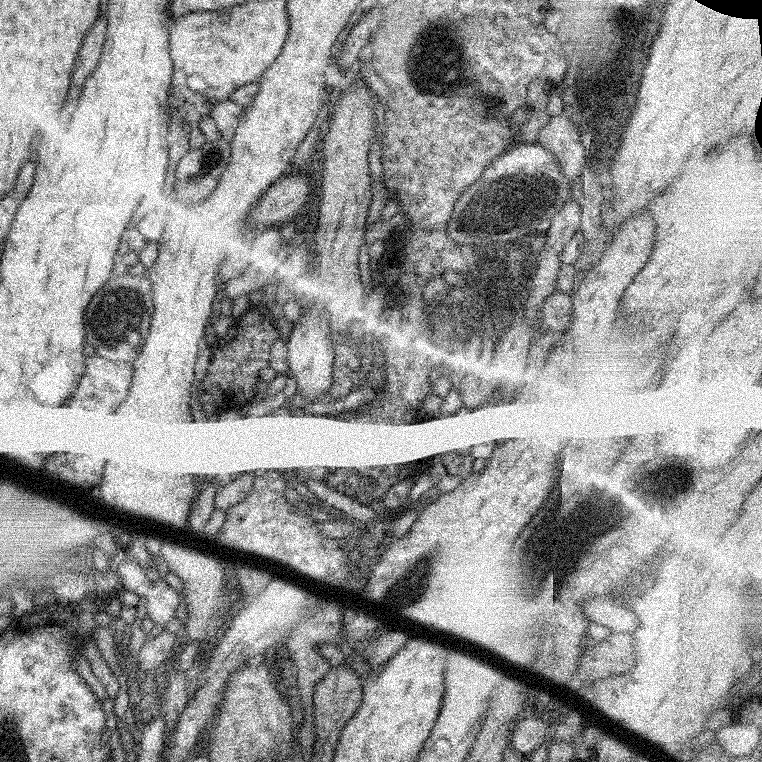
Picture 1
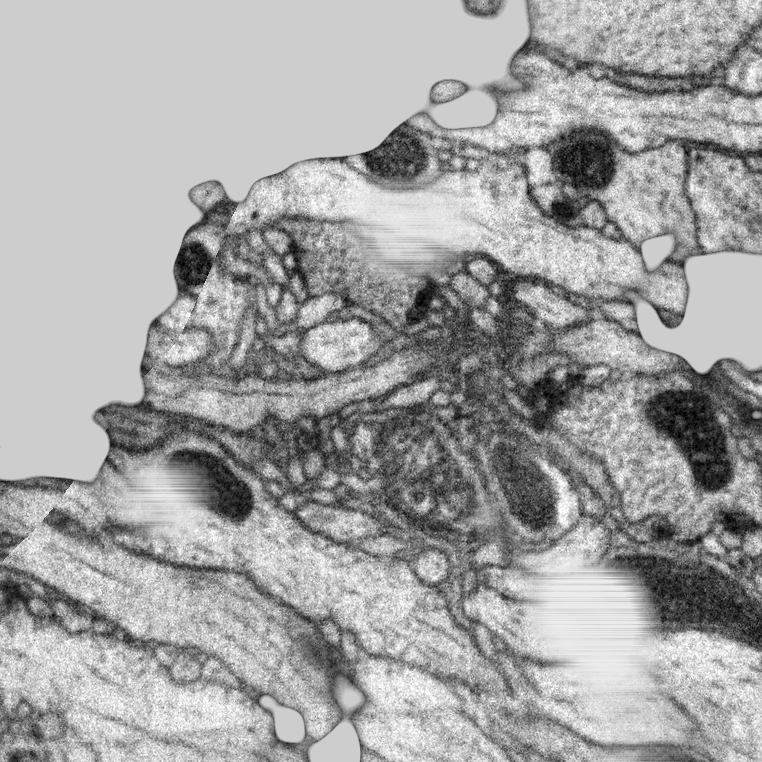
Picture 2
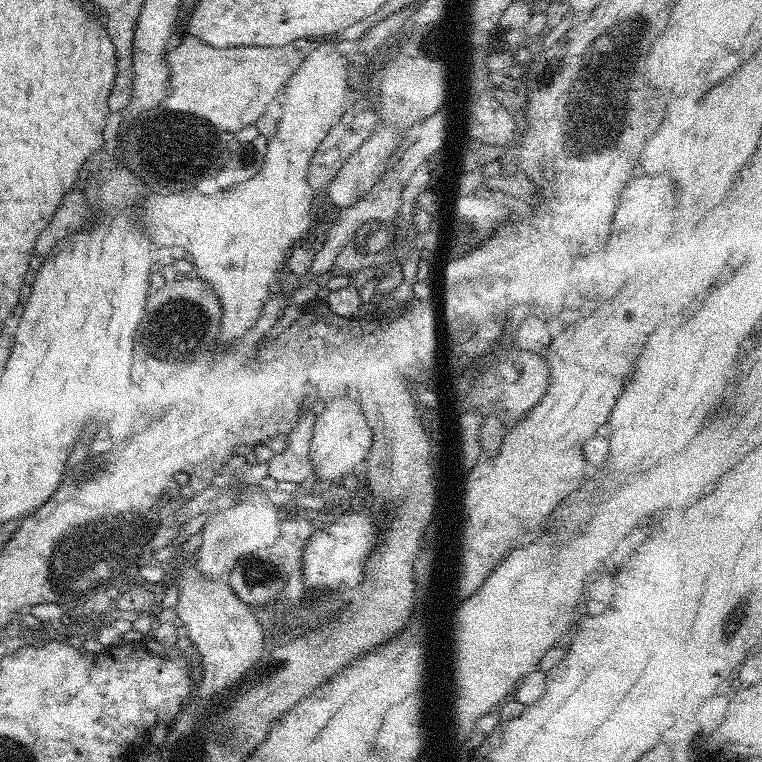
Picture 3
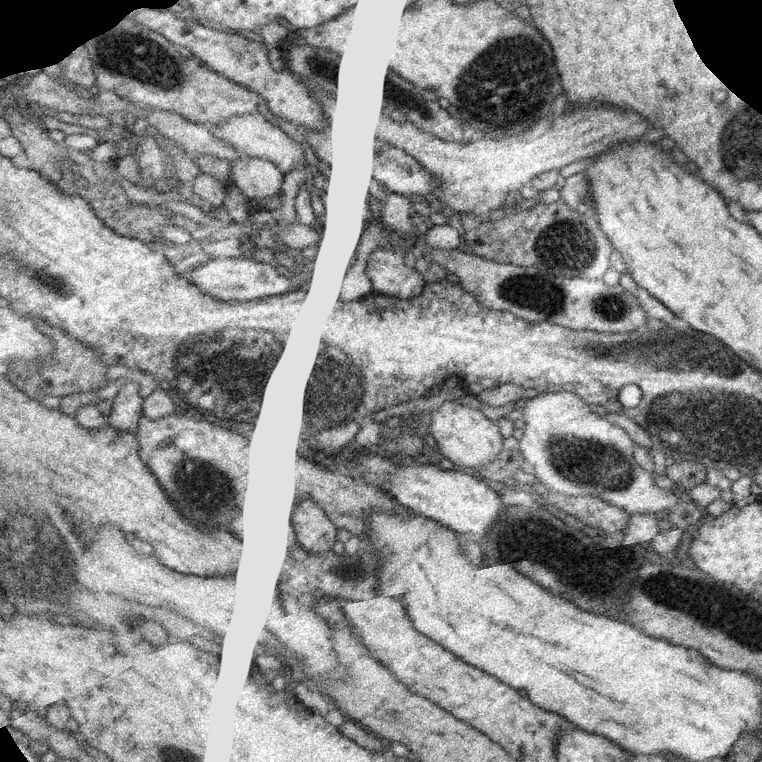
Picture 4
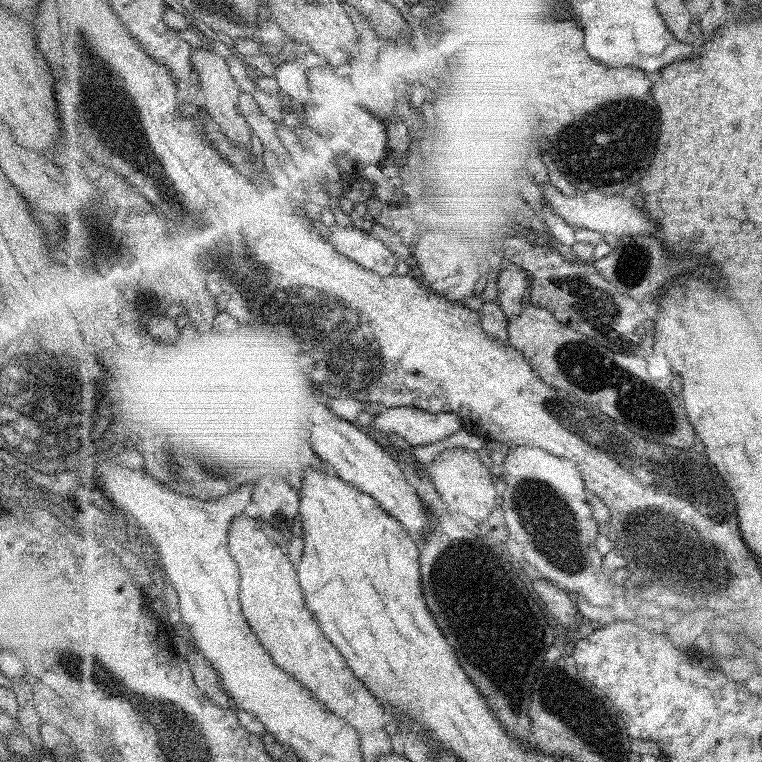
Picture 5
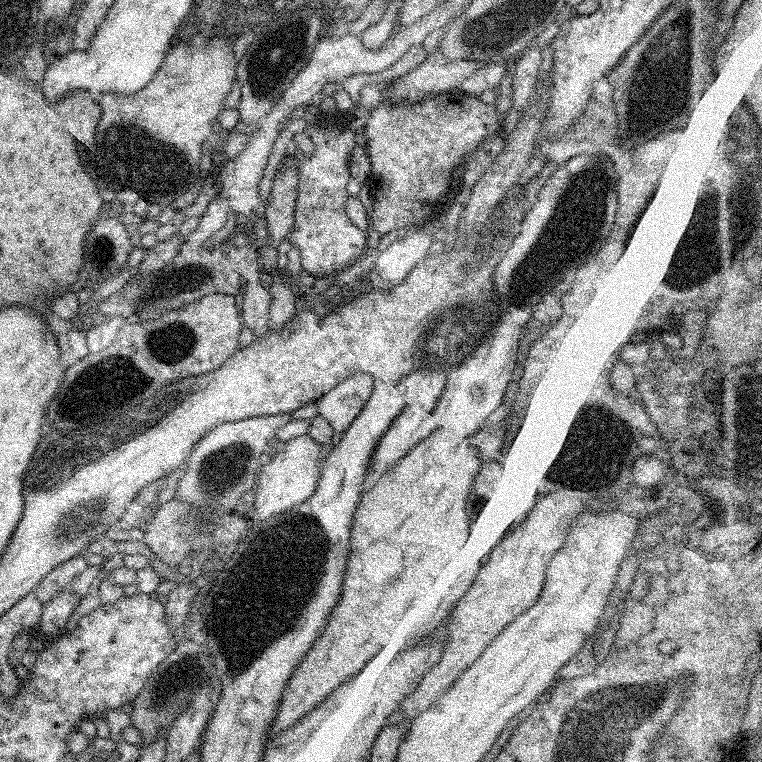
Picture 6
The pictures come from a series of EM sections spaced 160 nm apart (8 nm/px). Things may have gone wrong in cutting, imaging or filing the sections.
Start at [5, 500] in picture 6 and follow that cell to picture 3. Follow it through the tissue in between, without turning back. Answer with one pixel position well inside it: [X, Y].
[70, 360]

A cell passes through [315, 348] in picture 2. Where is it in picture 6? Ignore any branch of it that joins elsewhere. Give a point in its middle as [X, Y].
[289, 476]

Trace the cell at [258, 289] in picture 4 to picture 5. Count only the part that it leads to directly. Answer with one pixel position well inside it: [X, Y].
[372, 254]

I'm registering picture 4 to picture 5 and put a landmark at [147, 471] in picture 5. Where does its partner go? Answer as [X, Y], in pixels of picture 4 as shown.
[151, 565]

